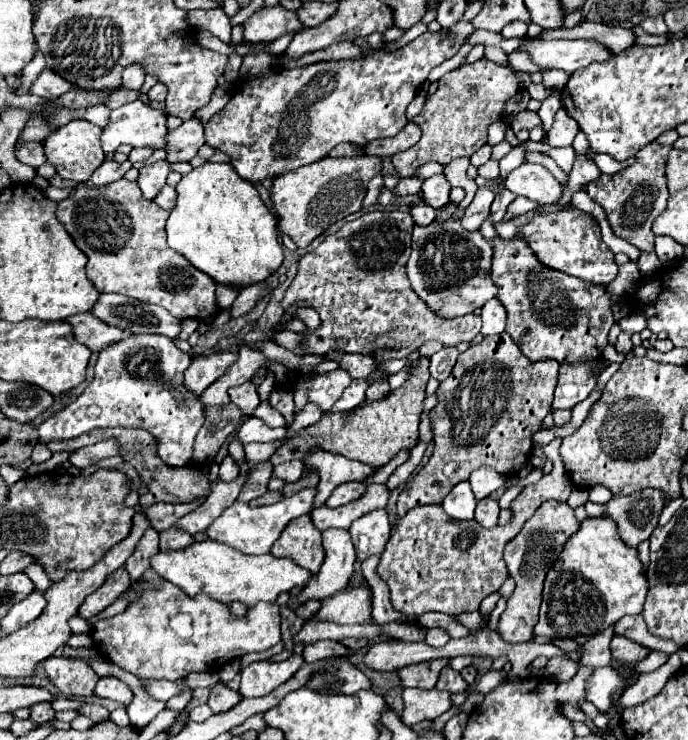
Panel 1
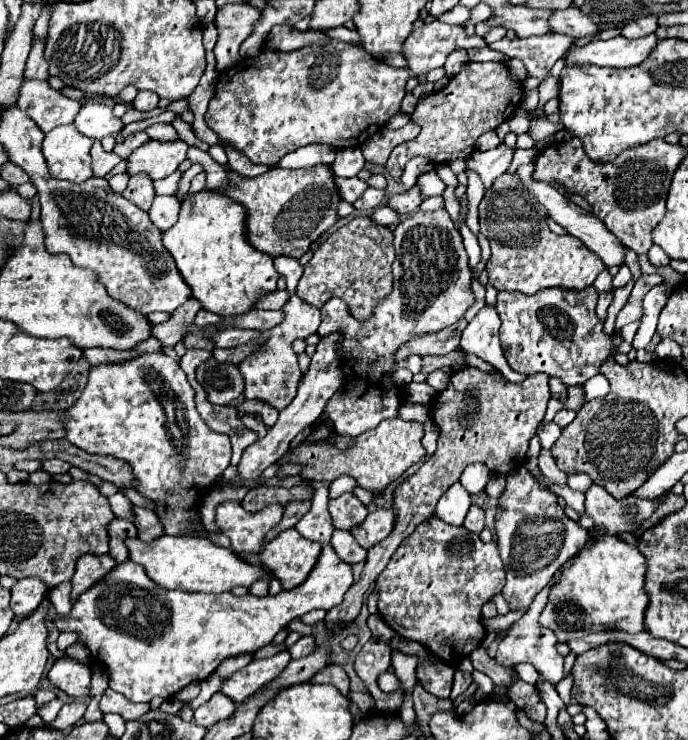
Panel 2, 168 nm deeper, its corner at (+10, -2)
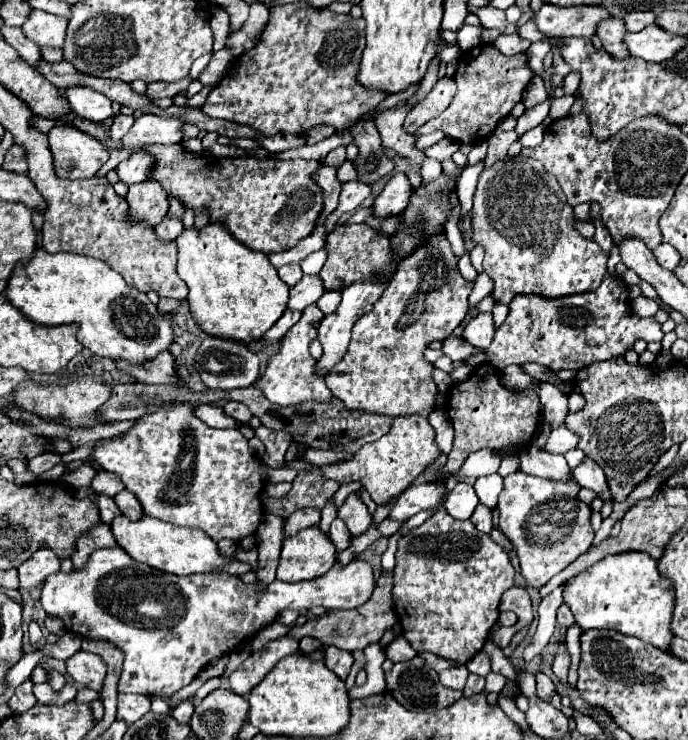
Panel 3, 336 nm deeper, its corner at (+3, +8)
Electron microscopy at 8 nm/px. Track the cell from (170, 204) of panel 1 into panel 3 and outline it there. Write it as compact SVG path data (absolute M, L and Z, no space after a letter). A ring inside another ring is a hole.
M164 218L158 226L156 226L156 236L160 236L160 242L176 242L176 236L180 236L182 232L182 222L176 218Z

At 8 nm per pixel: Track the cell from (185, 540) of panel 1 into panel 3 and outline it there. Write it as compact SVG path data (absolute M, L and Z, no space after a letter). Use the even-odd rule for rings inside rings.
M122 490L120 494L116 494L116 496L114 496L114 502L118 504L120 512L122 512L126 518L130 518L130 520L140 520L140 518L144 516L140 502L138 502L136 496L134 496L132 492L128 492L128 490Z

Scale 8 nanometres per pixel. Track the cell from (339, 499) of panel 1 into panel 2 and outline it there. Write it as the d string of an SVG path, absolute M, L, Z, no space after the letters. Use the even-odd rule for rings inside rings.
M353 492L329 500L329 512L333 518L333 526L339 530L351 530L367 516L367 508L359 502L359 498Z

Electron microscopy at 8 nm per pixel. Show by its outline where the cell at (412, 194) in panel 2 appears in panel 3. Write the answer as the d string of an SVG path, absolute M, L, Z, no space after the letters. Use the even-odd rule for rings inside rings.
M394 174L390 178L390 182L386 184L386 188L376 196L376 200L372 204L372 216L374 218L398 216L406 208L410 192L412 192L412 186L406 180L406 176Z

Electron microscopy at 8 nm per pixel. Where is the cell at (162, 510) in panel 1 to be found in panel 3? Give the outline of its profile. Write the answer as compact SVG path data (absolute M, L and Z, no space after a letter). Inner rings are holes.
M100 470L100 472L92 478L92 490L96 490L98 494L116 496L118 492L122 492L122 490L124 490L124 484L122 484L120 476L116 476L114 472Z

